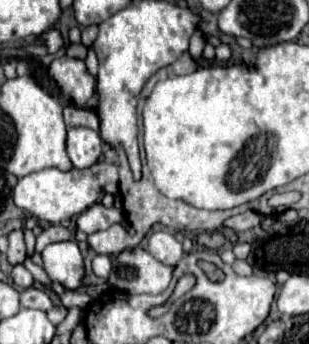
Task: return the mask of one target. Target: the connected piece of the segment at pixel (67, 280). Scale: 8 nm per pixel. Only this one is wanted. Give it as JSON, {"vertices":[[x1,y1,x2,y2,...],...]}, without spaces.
{"vertices":[[75,240,49,244,41,256,43,268,53,282,59,282,67,290,77,290,83,286,83,256]]}

